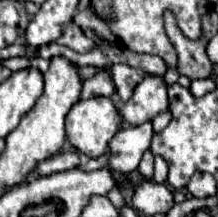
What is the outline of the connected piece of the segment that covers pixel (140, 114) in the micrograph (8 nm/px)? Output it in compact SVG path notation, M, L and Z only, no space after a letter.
M145 75L143 81L135 87L133 97L123 107L123 119L129 125L141 125L151 121L161 111L167 111L167 87L163 77Z

